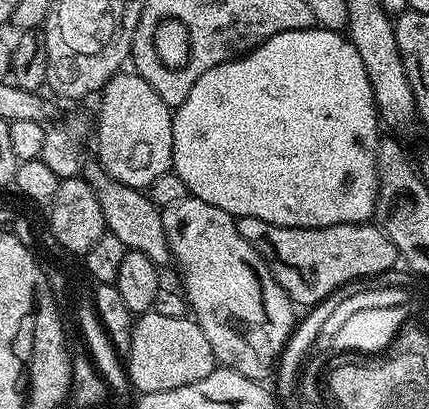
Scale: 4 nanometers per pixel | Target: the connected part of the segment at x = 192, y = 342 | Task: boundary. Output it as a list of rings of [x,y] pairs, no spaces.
[[[155,309],[141,314],[132,324],[132,340],[126,352],[126,374],[129,384],[137,387],[140,393],[162,393],[166,389],[182,389],[182,385],[194,385],[194,381],[202,381],[215,371],[218,360],[210,341],[206,341],[206,333],[200,328],[195,318],[162,317]]]

